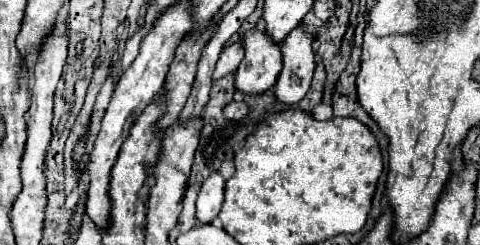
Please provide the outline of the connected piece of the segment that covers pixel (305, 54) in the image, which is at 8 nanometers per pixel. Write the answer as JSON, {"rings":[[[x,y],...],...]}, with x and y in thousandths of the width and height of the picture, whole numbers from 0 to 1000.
{"rings":[[[623,94],[590,167],[590,290],[581,298],[573,388],[590,420],[623,420],[644,371],[656,298],[656,143]]]}

